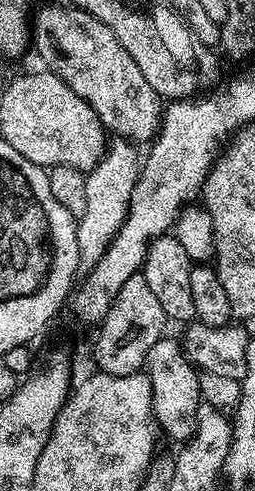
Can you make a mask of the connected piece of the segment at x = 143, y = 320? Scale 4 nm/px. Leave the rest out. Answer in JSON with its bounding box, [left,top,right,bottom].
[92,273,167,375]

